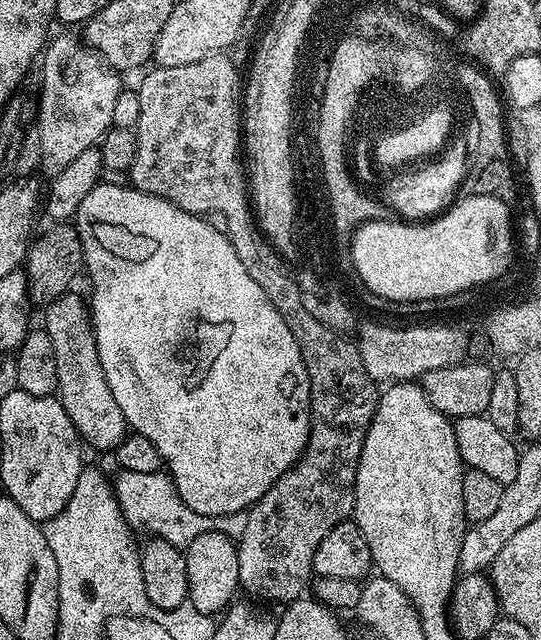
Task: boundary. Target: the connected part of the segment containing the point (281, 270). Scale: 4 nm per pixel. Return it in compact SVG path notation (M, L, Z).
M216 54L206 56L201 58L201 62L189 62L189 66L165 66L164 68L155 66L152 69L152 72L144 71L142 73L142 75L144 74L143 81L137 84L140 98L140 118L133 129L137 138L137 154L133 158L129 169L130 183L143 192L148 192L173 202L181 210L191 212L195 216L206 217L208 214L211 214L207 212L216 212L227 223L225 231L229 242L237 250L237 258L241 258L241 266L245 266L249 278L253 278L253 282L257 282L257 286L261 286L261 291L265 293L265 298L269 298L269 302L273 302L273 310L277 310L277 314L281 314L281 319L285 322L285 326L289 326L289 334L293 334L293 342L297 342L297 350L301 350L301 358L305 362L305 370L309 374L309 386L311 387L311 429L309 430L309 438L307 439L305 450L300 454L299 461L257 503L252 504L247 509L245 513L247 521L243 524L243 537L238 537L237 540L237 570L239 571L239 583L242 591L244 593L247 591L251 595L247 596L254 598L256 601L265 602L263 600L272 600L273 603L279 604L278 606L286 606L300 599L308 591L315 571L313 554L317 554L317 546L321 546L321 541L325 539L325 534L329 534L329 530L333 530L333 526L337 526L341 521L352 519L355 511L357 466L361 458L361 450L365 446L365 434L373 422L373 414L375 413L377 403L377 384L376 381L369 378L369 374L365 370L365 362L361 362L361 354L358 347L352 341L350 344L346 340L348 338L346 335L336 332L334 328L325 326L321 322L317 322L317 318L313 318L313 314L309 314L309 310L305 310L305 302L303 301L304 289L302 287L299 288L298 282L287 273L289 268L282 255L275 251L274 246L267 243L266 236L260 232L258 224L255 223L255 214L251 206L251 193L249 191L249 172L245 167L245 149L241 135L241 72L240 69L236 68L235 63L231 61L230 55Z

